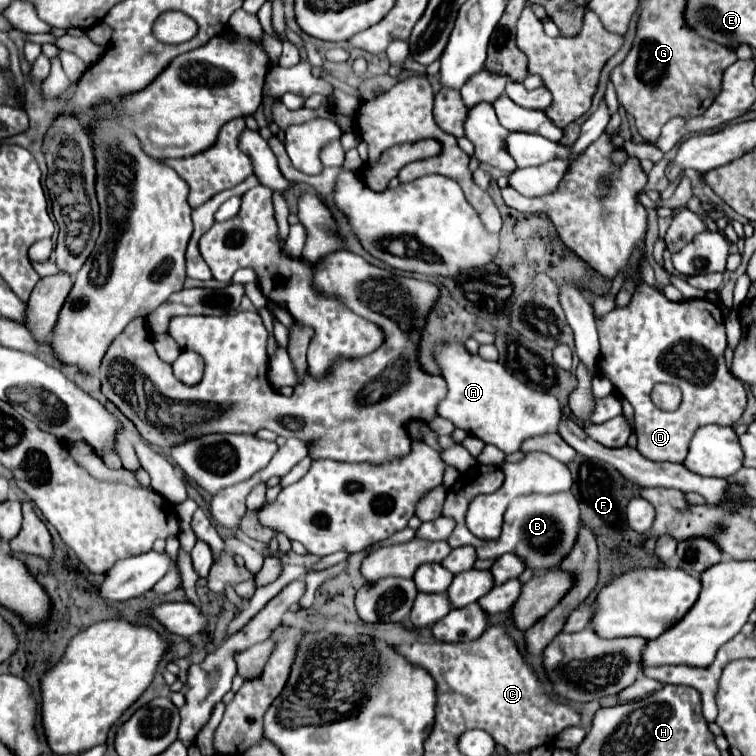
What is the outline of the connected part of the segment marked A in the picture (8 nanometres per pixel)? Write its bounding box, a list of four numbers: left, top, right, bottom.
[436,344,564,454]

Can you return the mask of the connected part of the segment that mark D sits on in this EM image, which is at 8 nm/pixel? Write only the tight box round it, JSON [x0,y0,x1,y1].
[596,282,746,462]

